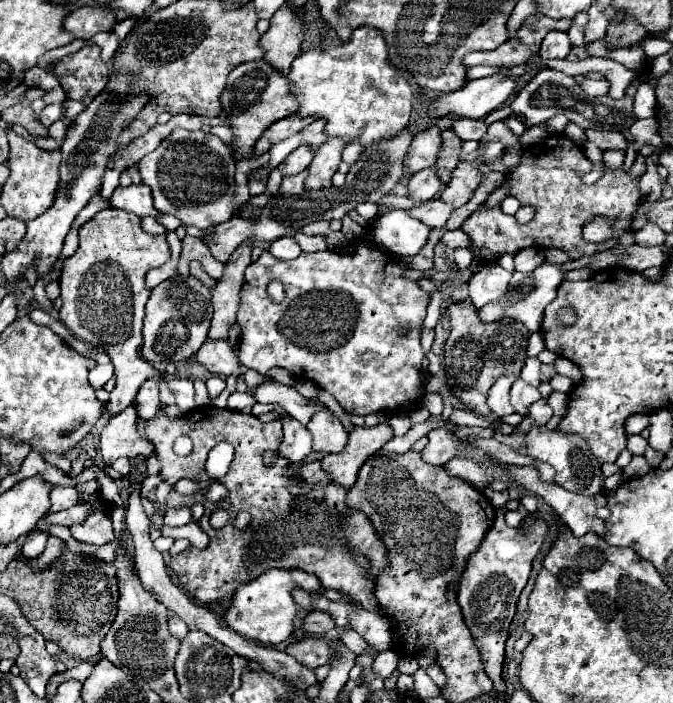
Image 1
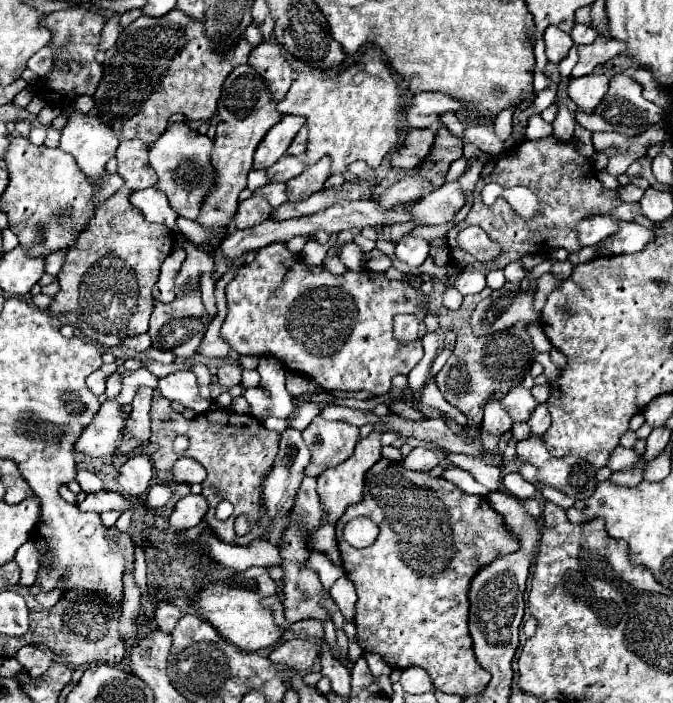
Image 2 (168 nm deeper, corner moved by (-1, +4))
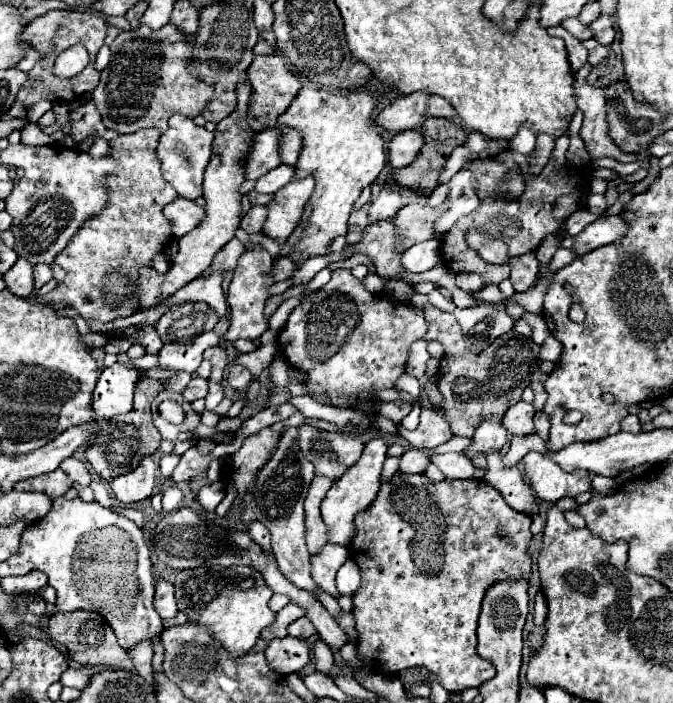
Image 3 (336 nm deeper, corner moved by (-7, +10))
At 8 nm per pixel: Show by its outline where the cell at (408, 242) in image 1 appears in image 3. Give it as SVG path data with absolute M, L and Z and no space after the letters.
M432 238L432 240L426 240L426 242L414 244L410 250L406 250L402 254L400 264L402 264L404 270L414 272L414 274L432 270L434 266L440 264L440 240Z

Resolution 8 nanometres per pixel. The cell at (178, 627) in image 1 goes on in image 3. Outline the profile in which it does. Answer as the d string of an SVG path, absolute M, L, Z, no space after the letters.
M166 580L156 582L154 608L156 608L156 612L160 614L162 620L176 616L178 608L176 608L176 600L174 600L174 586L170 582L166 582Z

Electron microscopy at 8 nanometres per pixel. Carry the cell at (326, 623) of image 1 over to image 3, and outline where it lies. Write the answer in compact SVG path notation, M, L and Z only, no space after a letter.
M298 618L290 624L288 628L288 634L294 636L294 638L310 638L316 634L316 628L310 624L308 618Z

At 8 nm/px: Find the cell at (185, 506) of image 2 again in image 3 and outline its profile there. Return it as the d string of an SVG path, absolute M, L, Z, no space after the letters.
M212 482L208 486L204 486L200 492L198 492L198 502L206 508L206 510L216 510L216 506L222 502L226 494L226 488L222 482Z

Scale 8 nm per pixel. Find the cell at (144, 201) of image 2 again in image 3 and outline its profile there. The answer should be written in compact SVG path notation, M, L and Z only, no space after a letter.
M178 198L172 204L164 206L164 216L172 224L172 236L180 238L188 234L192 228L196 228L196 224L200 224L200 220L204 218L204 206Z

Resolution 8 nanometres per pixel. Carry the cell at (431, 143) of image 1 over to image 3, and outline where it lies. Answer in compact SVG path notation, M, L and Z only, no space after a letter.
M404 130L396 134L388 146L388 158L390 158L388 166L392 166L392 170L408 166L420 152L422 144L424 144L424 138L420 130Z

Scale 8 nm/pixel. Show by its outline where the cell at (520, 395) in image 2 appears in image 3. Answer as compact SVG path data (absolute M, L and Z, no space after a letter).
M518 402L504 414L504 426L510 436L526 436L534 432L534 406L528 402Z

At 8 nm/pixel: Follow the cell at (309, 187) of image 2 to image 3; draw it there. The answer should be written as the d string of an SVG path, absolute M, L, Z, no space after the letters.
M302 178L292 180L288 186L278 190L272 200L266 204L268 208L268 220L262 228L262 232L276 242L284 244L288 236L294 232L298 222L304 214L304 204L308 202L310 194L314 192L314 178Z

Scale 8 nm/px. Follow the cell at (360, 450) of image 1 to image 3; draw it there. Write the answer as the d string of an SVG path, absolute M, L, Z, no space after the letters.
M374 438L364 446L364 452L360 456L360 460L348 468L344 472L344 476L326 492L324 500L322 500L322 518L328 526L328 542L332 544L342 544L348 546L354 536L356 536L356 526L354 526L354 518L368 510L370 504L376 500L378 492L380 492L380 472L382 472L382 464L386 460L386 444L382 438Z

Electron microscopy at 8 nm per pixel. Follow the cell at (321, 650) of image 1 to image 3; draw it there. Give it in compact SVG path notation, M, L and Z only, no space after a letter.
M286 636L280 640L270 640L264 654L266 654L268 666L274 672L280 672L280 676L288 676L306 666L310 658L310 646L304 638Z

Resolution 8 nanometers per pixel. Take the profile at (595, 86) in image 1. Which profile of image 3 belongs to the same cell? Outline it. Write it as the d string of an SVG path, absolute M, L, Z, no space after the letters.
M584 68L576 72L576 82L574 82L574 96L578 102L578 110L584 114L584 122L580 128L580 136L584 140L584 146L592 158L616 158L622 163L635 161L648 161L646 154L640 156L630 156L620 152L612 140L608 138L608 126L606 126L606 100L604 100L604 90L594 88L586 82L584 78Z

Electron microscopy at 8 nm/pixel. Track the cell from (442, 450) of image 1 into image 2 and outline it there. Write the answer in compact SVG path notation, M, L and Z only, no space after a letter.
M418 446L418 448L414 448L414 450L402 460L402 466L408 468L408 470L428 472L428 470L432 470L436 464L440 464L440 462L442 462L440 450L430 448L430 446Z

